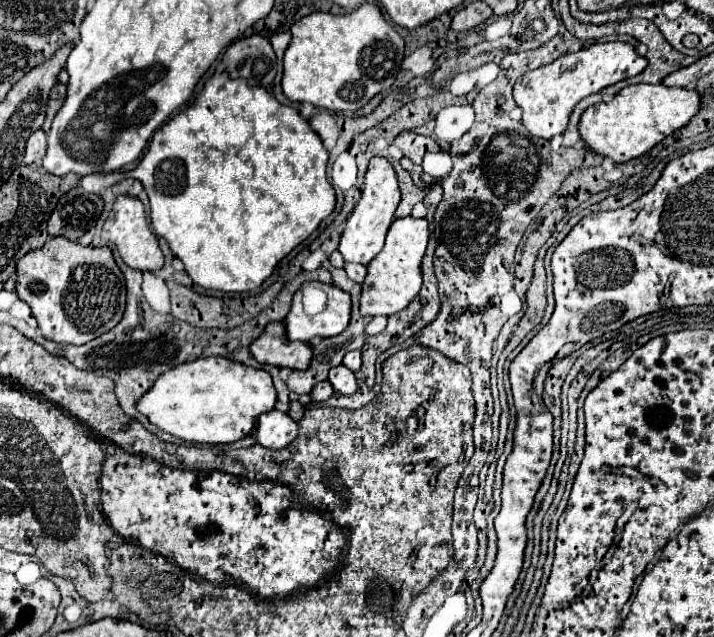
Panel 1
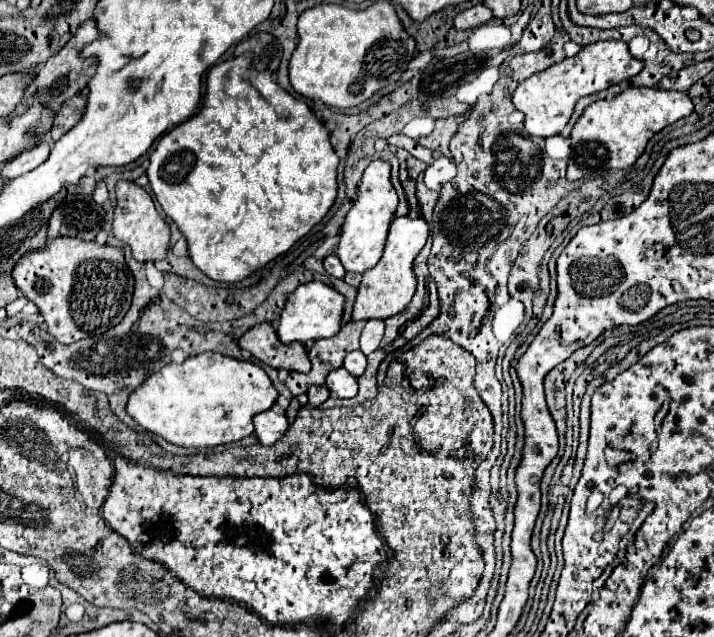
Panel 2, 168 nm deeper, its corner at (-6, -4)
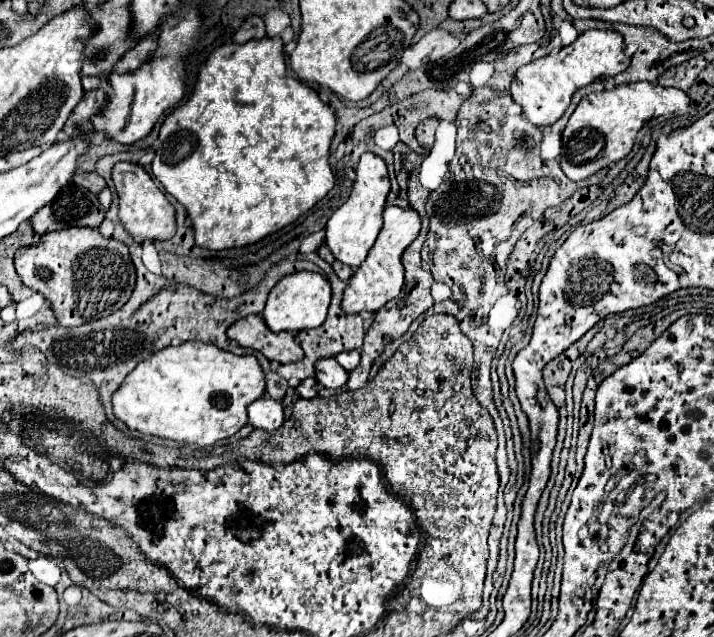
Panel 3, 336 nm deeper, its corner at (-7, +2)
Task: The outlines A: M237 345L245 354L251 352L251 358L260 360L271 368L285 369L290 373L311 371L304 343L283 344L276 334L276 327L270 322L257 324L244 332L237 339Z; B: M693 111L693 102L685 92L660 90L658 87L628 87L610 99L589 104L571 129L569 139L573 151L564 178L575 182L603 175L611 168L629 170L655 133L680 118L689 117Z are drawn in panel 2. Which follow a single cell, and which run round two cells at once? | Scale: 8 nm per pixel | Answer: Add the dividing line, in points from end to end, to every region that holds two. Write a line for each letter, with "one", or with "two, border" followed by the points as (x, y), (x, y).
A: one
B: one

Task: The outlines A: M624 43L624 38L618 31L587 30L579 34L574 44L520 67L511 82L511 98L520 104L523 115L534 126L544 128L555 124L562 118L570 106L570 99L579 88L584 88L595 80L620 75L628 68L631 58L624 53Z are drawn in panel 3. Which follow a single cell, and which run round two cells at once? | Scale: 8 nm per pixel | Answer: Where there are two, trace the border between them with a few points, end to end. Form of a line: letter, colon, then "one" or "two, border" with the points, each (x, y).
A: one

